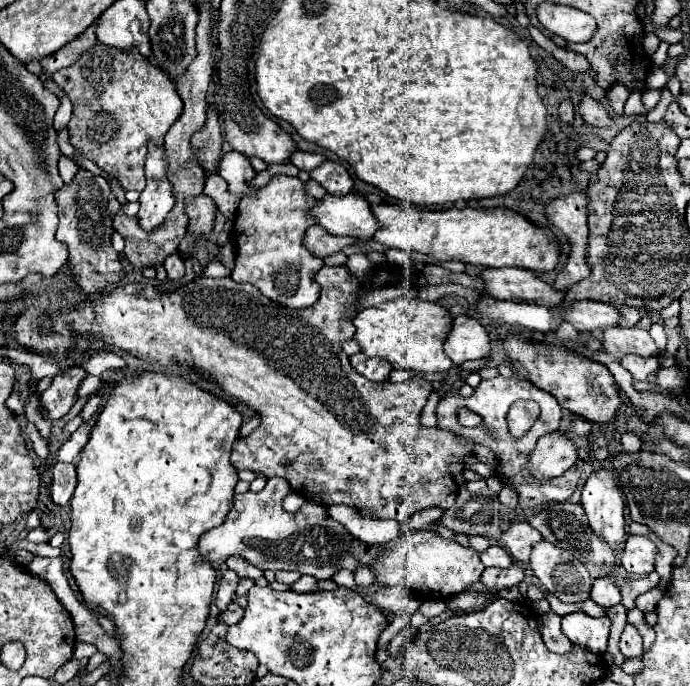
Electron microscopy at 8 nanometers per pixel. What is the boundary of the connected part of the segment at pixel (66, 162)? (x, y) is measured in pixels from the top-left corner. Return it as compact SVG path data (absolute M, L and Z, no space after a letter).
M61 158L61 160L59 160L59 174L61 174L61 178L63 178L65 184L75 178L77 170L79 170L79 168L75 166L73 160L69 160L69 158Z

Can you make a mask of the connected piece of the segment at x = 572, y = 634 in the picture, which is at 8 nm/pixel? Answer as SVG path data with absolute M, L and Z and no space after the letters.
M573 612L563 616L563 634L571 642L589 648L595 654L605 652L609 630L611 630L611 620L607 614L599 618L593 618L585 612Z

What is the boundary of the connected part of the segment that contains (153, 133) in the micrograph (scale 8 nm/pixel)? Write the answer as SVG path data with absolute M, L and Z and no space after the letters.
M97 42L93 48L89 48L83 58L79 58L73 66L57 70L57 74L51 76L51 80L67 92L67 96L73 102L73 116L69 122L69 142L75 150L79 150L87 160L95 162L99 168L103 168L109 176L115 176L123 190L137 190L145 188L145 174L143 164L147 156L147 144L155 142L157 146L163 144L163 136L171 128L171 124L181 116L183 102L177 94L175 86L169 82L167 74L155 68L145 56L137 54L133 48L131 52L121 52L109 46L103 46Z

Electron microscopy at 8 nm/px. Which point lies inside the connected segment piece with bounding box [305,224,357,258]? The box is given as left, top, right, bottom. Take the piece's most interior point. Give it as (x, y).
(318, 240)

